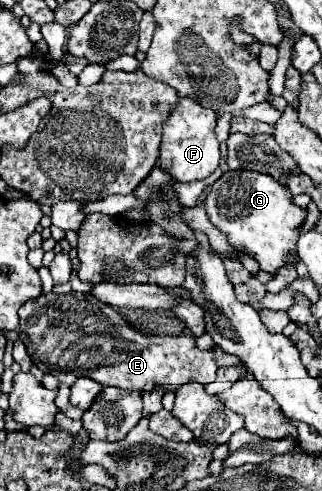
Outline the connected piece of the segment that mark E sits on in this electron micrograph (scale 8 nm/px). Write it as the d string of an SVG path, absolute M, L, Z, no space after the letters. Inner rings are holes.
M43 293L37 299L29 299L27 303L23 303L23 307L19 309L19 317L21 317L19 339L25 343L33 363L41 371L55 375L67 387L79 375L89 375L99 383L123 389L185 385L189 381L207 385L215 381L219 369L215 361L215 351L199 349L191 335L179 337L143 335L131 329L127 321L112 306L95 299L91 293L67 293L67 295ZM73 307L75 315L71 315ZM79 307L83 307L81 313L77 311ZM107 322L119 322L115 323L119 339L115 339L115 331L107 327Z

